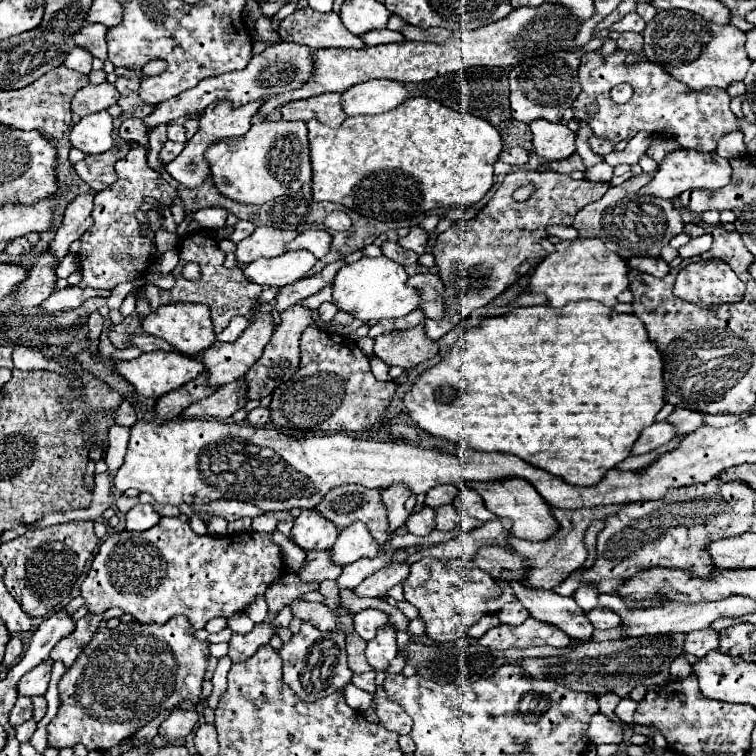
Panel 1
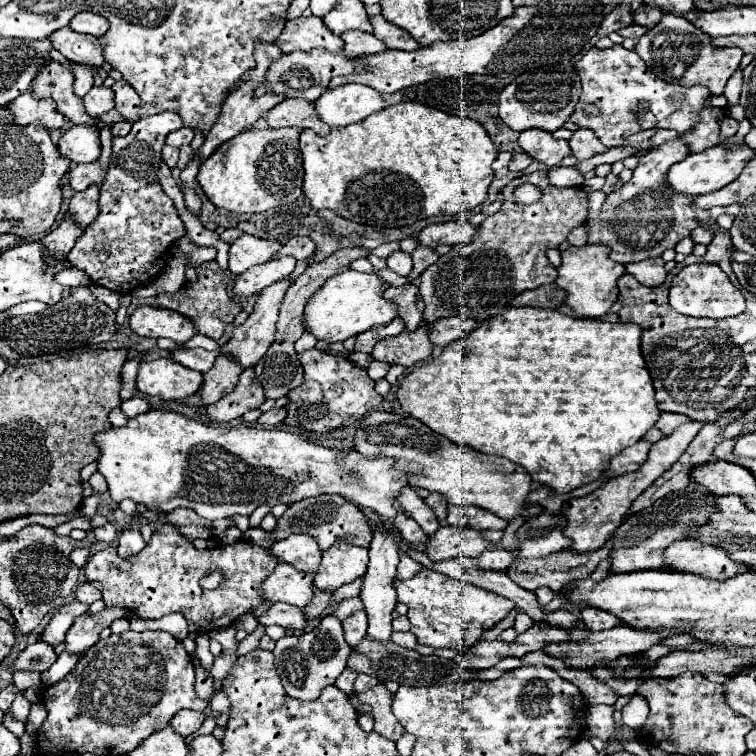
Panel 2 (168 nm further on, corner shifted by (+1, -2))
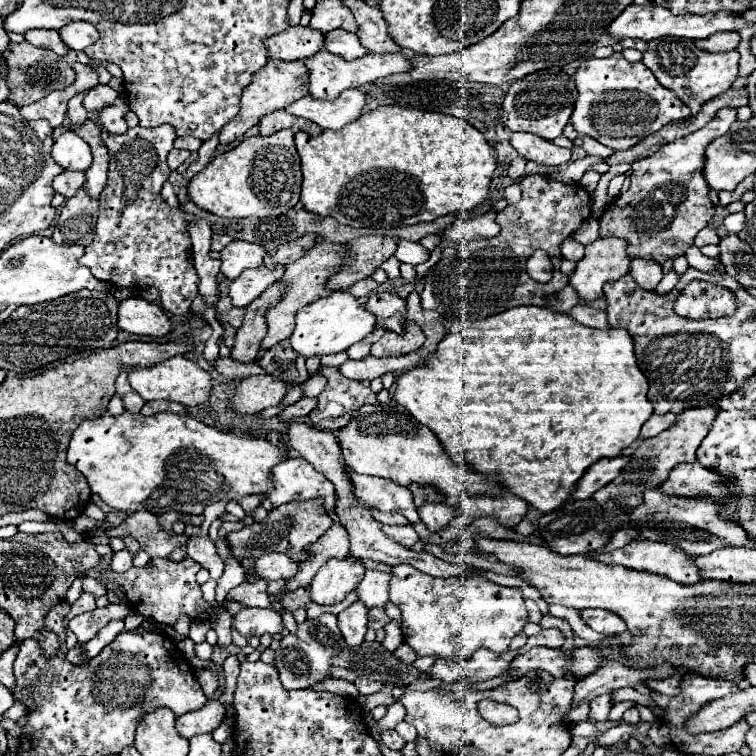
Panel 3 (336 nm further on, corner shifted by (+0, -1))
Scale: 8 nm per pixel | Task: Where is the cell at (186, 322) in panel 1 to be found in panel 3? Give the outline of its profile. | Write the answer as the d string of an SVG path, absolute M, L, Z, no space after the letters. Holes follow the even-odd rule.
M131 296L119 302L119 328L131 334L159 338L171 332L171 320L157 304Z

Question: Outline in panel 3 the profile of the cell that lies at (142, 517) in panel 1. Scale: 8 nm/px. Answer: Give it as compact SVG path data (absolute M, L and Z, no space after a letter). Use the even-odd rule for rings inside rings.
M121 550L121 552L117 552L117 554L113 554L113 560L111 560L111 570L113 572L119 572L119 574L123 574L123 572L127 572L131 566L133 566L133 562L131 562L133 558L131 558L131 554L127 552L127 550Z

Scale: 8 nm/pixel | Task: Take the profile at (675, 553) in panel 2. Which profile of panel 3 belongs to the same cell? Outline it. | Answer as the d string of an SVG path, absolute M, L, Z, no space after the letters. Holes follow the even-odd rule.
M631 540L627 546L597 556L599 562L619 564L631 570L645 570L673 578L679 584L699 582L699 572L691 566L691 556L675 550L669 542Z

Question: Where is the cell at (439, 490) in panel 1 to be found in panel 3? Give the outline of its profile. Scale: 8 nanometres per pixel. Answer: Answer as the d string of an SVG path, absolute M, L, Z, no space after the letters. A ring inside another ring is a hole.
M423 504L419 508L421 522L427 526L431 532L441 532L449 526L453 518L453 508L447 504Z

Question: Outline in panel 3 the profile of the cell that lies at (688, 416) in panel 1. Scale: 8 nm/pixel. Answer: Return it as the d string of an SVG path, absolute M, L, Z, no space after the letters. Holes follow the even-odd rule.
M653 414L641 428L641 436L639 438L653 438L657 434L661 434L663 430L667 430L669 426L673 426L677 420L675 414L663 414L663 416L657 416Z

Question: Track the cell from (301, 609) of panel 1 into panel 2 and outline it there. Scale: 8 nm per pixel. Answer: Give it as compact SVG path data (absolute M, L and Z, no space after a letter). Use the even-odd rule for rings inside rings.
M274 603L262 617L258 617L260 625L282 625L284 629L306 629L308 617L300 607L288 603Z

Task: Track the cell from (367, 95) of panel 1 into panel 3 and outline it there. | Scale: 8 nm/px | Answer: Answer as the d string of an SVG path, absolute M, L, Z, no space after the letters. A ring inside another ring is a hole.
M351 88L343 90L335 100L317 100L311 96L303 96L297 102L285 106L285 110L293 116L301 116L305 120L315 122L317 126L341 130L351 120L357 120L363 114L365 94Z

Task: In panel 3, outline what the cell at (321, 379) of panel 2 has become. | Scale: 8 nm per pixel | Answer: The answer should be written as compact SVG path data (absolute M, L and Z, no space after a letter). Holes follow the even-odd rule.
M321 368L321 372L329 382L319 394L317 408L309 414L315 428L337 432L363 404L377 404L377 394L371 392L367 380L349 380L337 368Z

